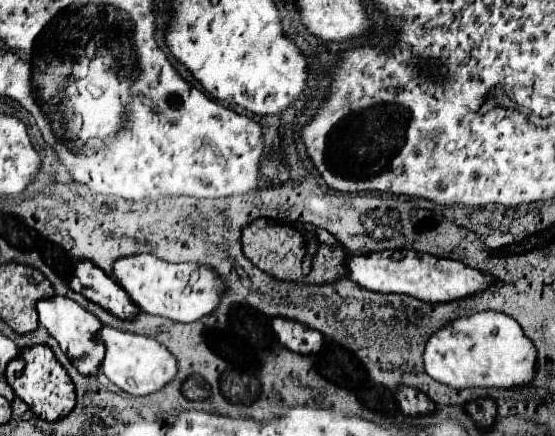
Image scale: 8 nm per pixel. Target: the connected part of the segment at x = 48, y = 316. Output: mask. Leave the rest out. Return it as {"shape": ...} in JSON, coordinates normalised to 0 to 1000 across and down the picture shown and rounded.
{"shape":[[[92,681],[81,690],[67,695],[67,718],[70,718],[70,741],[92,764],[92,773],[103,778],[110,805],[128,823],[128,833],[139,842],[146,860],[175,860],[186,814],[189,814],[189,791],[175,782],[175,764],[182,759],[182,736],[168,727],[153,704],[139,700],[135,690],[121,681]]]}

